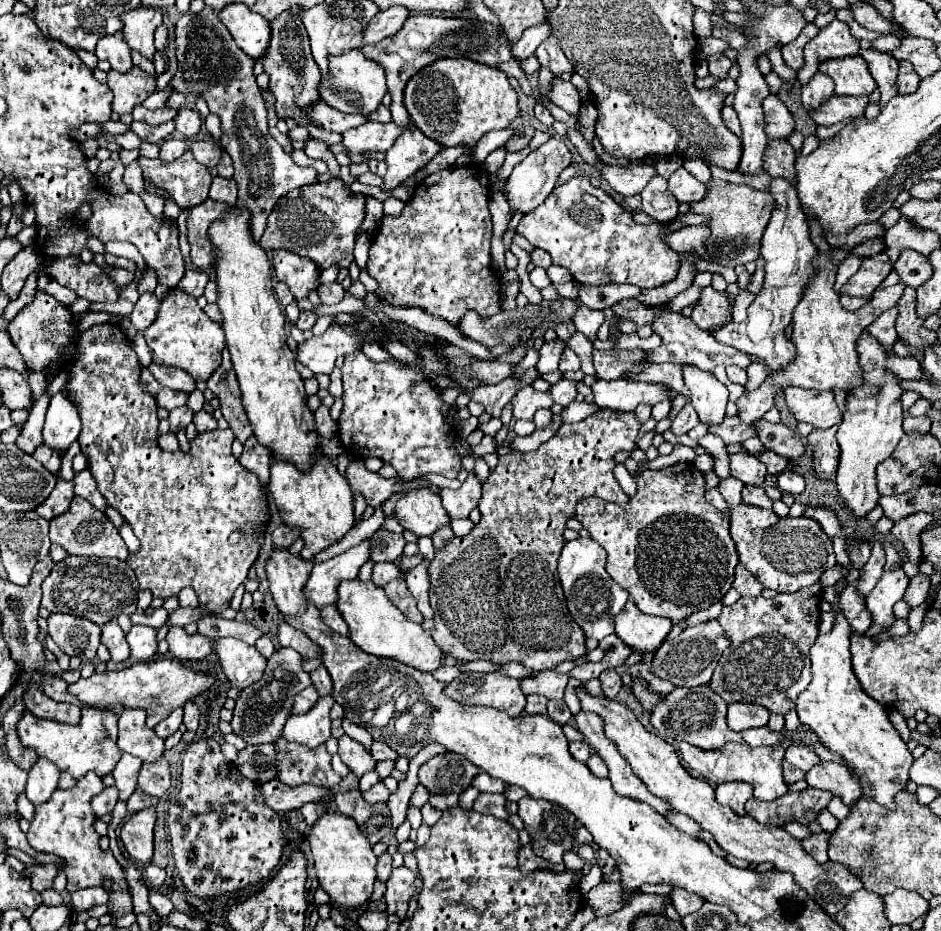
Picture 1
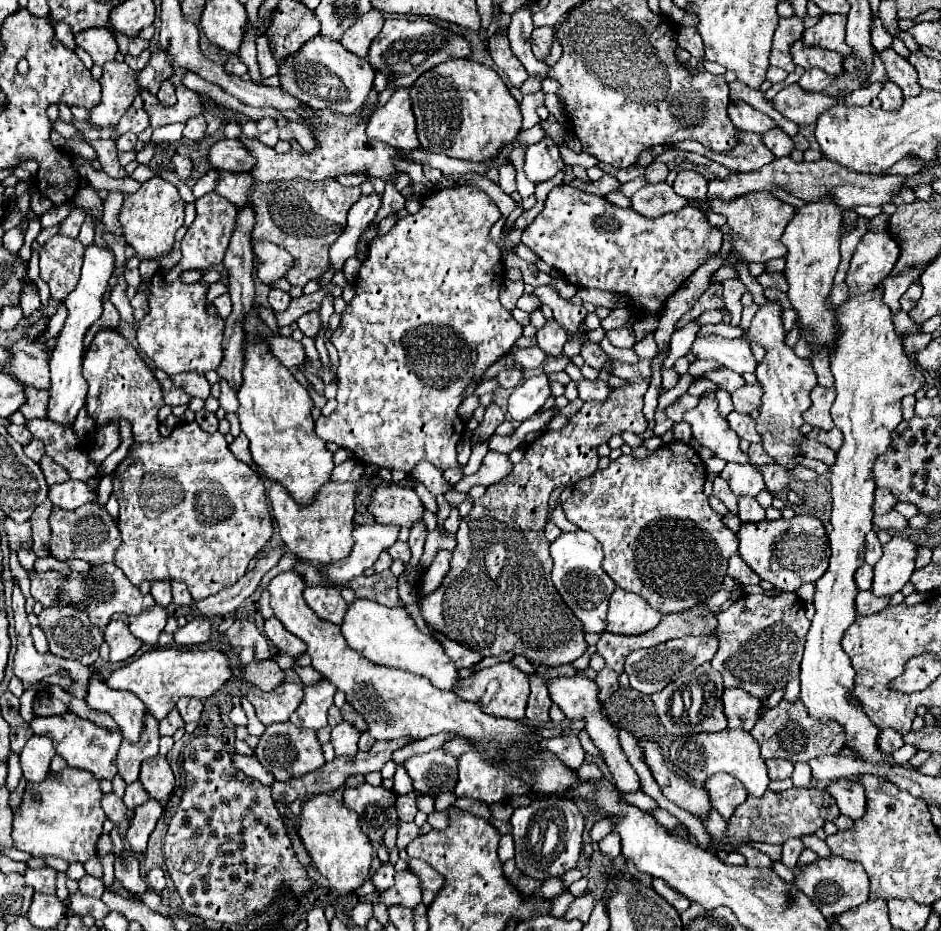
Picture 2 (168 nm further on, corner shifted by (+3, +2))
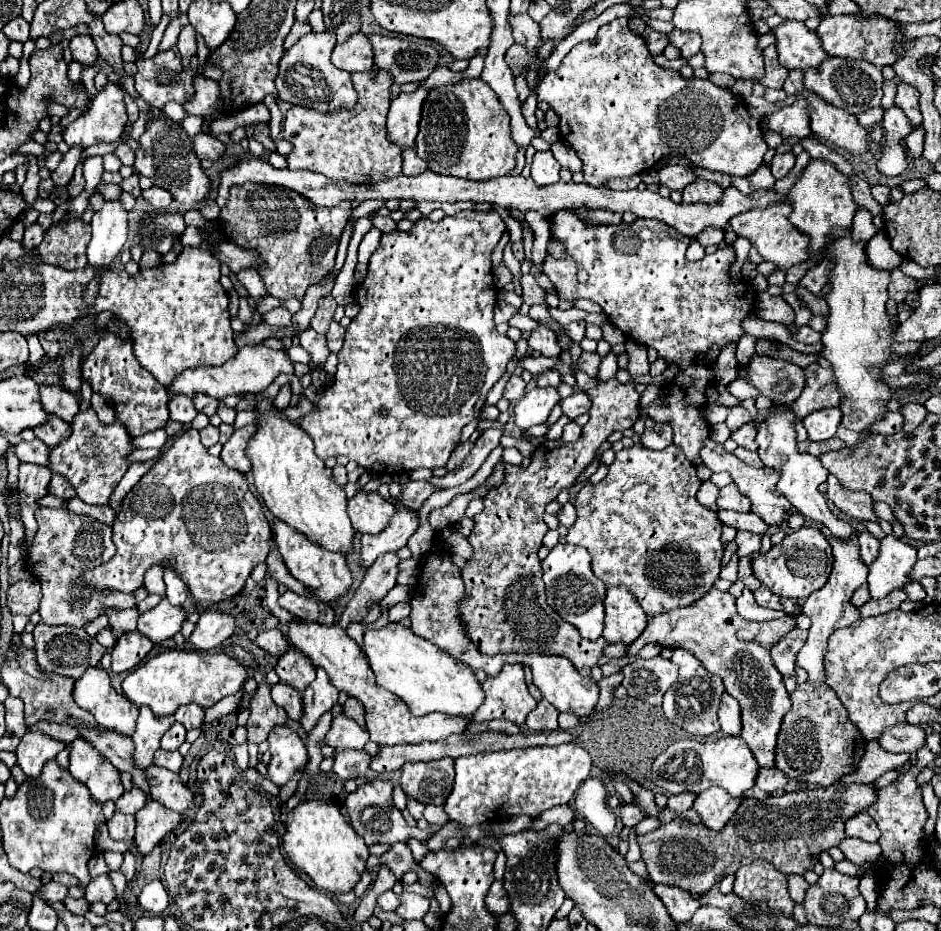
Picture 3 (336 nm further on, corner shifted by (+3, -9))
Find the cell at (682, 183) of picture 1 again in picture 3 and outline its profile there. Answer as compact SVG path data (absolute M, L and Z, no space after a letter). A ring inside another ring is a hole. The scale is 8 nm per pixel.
M697 179L691 185L687 185L683 189L683 201L685 203L715 203L721 199L723 189L717 183L705 181L705 179Z

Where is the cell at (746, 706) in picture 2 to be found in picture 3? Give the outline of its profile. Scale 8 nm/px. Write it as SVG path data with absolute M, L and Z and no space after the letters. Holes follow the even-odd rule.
M723 695L719 709L719 725L723 735L739 735L741 733L741 707L731 695Z

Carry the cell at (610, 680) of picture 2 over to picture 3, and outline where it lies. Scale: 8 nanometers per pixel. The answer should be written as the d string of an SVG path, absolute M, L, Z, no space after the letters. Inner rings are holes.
M619 671L619 673L615 673L615 675L603 677L603 679L599 681L601 697L599 697L599 703L597 703L595 711L603 711L605 707L609 707L609 705L611 705L611 701L613 701L613 691L621 685L621 681L623 681L623 673L621 673L621 671Z

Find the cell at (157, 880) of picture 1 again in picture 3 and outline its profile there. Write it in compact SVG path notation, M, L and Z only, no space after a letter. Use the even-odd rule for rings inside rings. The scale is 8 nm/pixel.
M151 881L149 885L143 887L141 895L139 895L139 905L151 913L161 913L165 911L165 907L169 905L169 897L167 891L163 887L161 881Z

